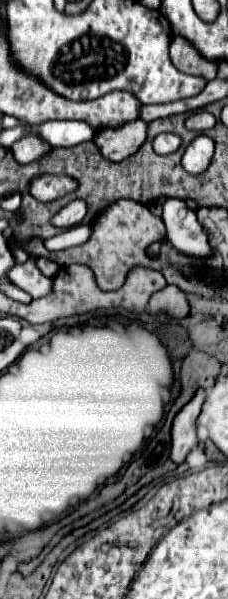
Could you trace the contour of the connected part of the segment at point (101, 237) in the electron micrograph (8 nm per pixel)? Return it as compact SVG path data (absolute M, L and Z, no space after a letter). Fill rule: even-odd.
M119 199L115 203L111 203L91 225L93 233L91 237L77 247L65 249L65 251L47 251L43 247L43 243L39 243L39 239L31 239L31 243L23 243L19 241L19 245L23 245L23 249L27 249L29 255L39 255L45 259L55 261L57 265L87 265L97 281L97 287L103 291L115 291L123 285L123 279L127 277L127 271L131 267L151 267L151 269L161 269L163 275L175 275L175 251L171 251L171 247L167 247L165 243L165 225L159 217L155 217L147 205L135 203L135 201L125 201ZM151 243L161 243L161 253L157 257L149 257L147 255L147 247Z

